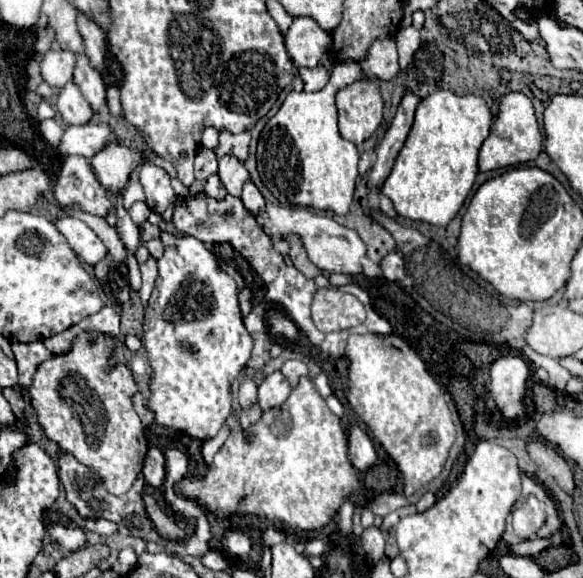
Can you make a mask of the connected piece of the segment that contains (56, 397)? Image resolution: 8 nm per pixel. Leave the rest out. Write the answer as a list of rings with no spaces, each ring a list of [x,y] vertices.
[[[83,333],[75,339],[75,345],[65,355],[55,355],[51,361],[39,365],[35,381],[31,385],[31,405],[37,411],[39,423],[45,429],[45,435],[55,441],[63,451],[77,457],[79,463],[85,463],[101,477],[105,489],[115,495],[129,491],[143,467],[147,453],[147,441],[139,415],[133,409],[131,395],[135,393],[135,381],[131,371],[125,365],[109,367],[113,353],[113,341],[101,333]]]

